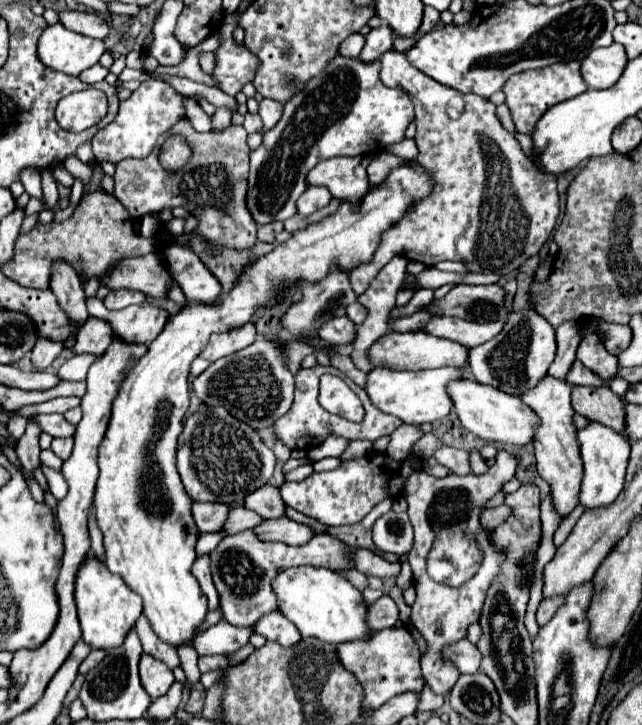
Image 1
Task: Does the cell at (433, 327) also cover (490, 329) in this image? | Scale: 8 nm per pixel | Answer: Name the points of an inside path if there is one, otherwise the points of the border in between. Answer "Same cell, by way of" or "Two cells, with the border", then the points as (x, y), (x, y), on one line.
Same cell, by way of (461, 327)

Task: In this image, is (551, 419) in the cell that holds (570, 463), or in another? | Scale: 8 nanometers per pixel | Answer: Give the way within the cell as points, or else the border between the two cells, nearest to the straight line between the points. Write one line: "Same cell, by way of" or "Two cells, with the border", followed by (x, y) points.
Same cell, by way of (555, 443)

